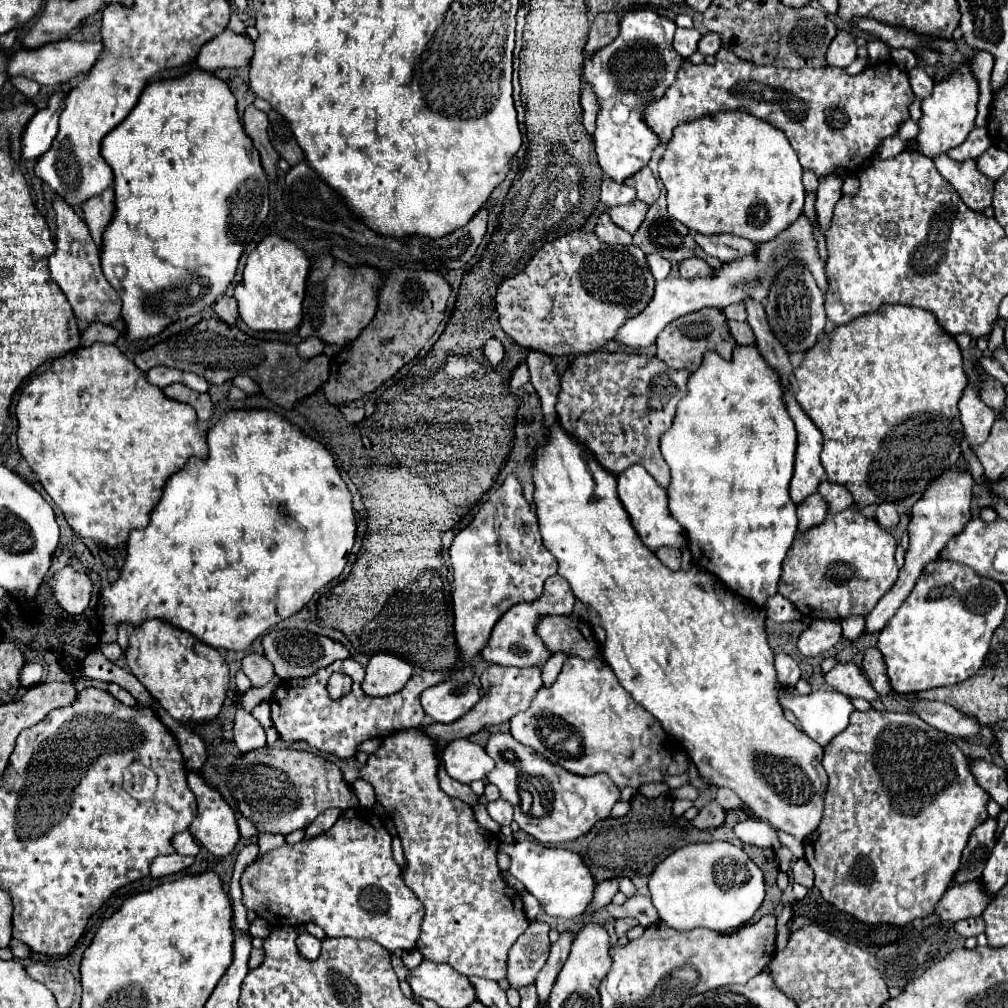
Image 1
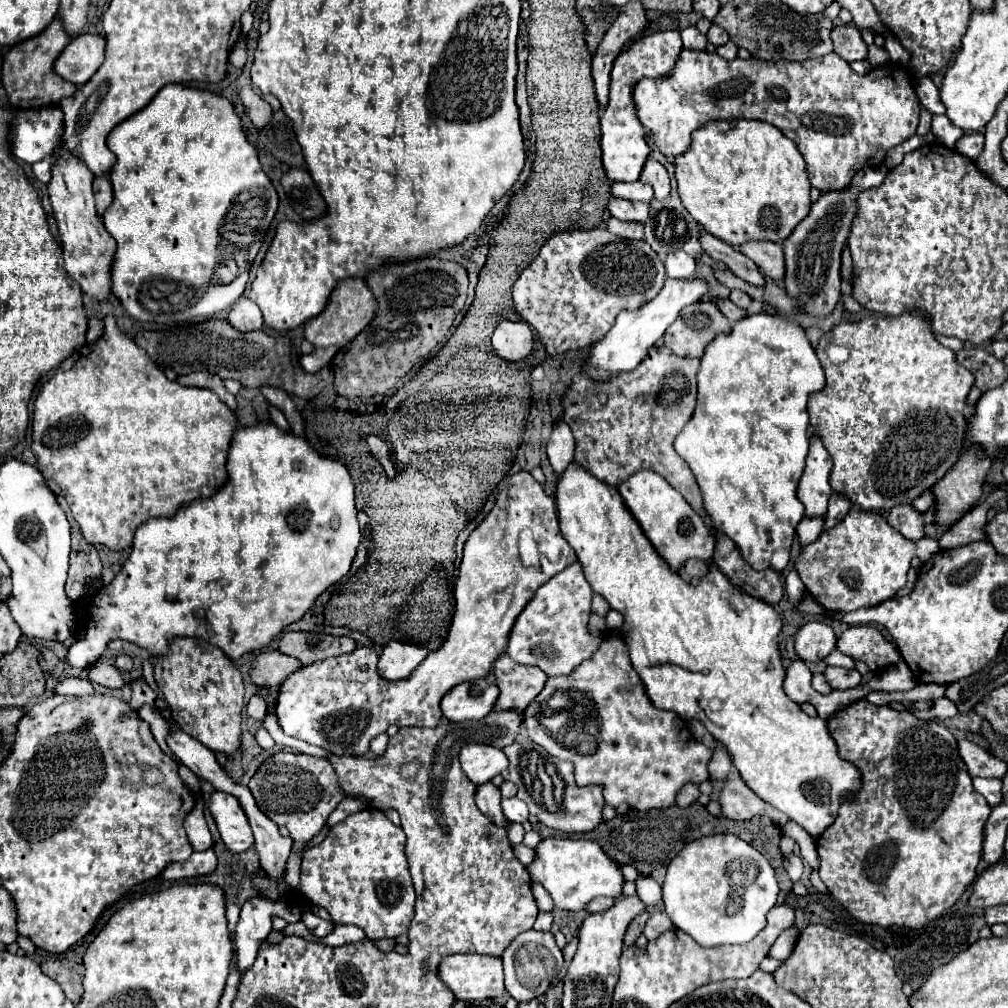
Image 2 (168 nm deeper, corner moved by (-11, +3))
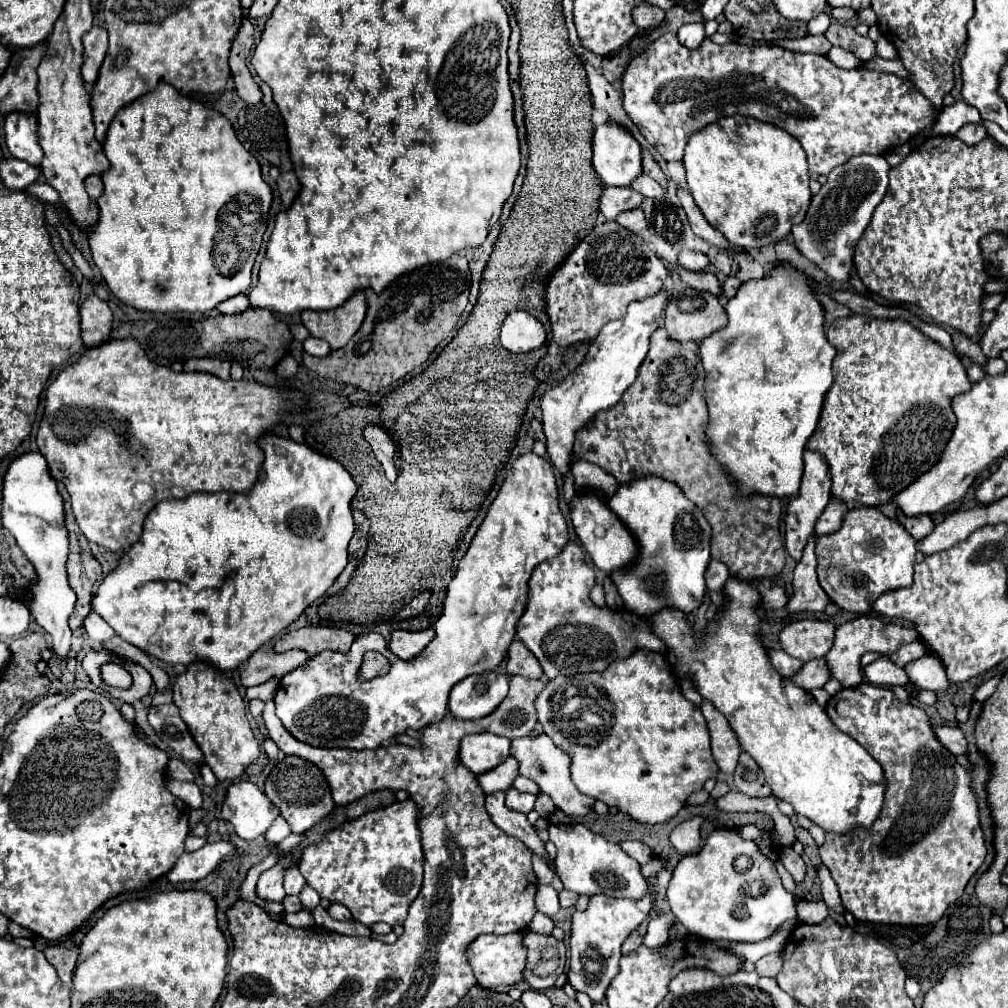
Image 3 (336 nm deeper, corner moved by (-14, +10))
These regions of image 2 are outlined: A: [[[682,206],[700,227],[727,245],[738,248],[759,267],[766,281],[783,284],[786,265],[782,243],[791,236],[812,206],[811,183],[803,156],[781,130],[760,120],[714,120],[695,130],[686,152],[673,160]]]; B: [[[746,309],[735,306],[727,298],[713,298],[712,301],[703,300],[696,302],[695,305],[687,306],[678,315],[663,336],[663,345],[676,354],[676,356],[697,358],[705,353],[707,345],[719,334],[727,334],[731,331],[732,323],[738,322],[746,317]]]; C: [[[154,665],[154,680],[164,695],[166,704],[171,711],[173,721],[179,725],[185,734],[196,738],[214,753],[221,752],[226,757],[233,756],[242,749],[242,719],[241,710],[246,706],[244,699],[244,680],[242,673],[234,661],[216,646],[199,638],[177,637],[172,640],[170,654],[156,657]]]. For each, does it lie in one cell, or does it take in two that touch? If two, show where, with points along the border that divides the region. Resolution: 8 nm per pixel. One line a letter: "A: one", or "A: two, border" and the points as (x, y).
A: two, border (781, 245), (775, 241), (752, 240), (746, 241), (737, 247)
B: two, border (711, 302), (721, 312), (731, 323)
C: one

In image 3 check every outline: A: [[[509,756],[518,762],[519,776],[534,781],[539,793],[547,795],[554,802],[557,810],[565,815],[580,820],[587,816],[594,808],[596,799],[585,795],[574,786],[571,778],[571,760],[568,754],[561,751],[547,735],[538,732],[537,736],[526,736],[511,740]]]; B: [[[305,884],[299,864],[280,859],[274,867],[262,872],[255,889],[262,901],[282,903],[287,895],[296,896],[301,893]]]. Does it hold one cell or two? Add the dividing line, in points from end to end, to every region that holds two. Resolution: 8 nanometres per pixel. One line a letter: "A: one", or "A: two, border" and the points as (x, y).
A: one
B: two, border (288, 862), (282, 872), (282, 886), (286, 895)

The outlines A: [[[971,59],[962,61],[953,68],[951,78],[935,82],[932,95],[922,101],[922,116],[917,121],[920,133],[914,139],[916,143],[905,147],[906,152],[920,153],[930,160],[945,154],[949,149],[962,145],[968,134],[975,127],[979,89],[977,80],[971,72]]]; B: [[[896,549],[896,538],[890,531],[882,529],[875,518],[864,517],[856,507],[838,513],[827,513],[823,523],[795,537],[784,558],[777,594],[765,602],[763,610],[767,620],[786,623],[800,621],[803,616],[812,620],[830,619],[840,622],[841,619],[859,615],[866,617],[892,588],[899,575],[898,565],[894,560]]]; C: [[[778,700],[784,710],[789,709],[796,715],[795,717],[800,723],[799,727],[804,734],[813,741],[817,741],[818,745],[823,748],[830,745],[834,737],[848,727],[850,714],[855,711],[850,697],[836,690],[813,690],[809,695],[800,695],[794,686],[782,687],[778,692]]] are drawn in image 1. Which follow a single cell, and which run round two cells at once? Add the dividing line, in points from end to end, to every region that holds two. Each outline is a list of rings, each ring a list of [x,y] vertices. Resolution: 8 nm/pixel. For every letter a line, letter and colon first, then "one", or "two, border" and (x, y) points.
A: one
B: two, border (777, 594), (779, 593), (786, 597), (801, 616)
C: one

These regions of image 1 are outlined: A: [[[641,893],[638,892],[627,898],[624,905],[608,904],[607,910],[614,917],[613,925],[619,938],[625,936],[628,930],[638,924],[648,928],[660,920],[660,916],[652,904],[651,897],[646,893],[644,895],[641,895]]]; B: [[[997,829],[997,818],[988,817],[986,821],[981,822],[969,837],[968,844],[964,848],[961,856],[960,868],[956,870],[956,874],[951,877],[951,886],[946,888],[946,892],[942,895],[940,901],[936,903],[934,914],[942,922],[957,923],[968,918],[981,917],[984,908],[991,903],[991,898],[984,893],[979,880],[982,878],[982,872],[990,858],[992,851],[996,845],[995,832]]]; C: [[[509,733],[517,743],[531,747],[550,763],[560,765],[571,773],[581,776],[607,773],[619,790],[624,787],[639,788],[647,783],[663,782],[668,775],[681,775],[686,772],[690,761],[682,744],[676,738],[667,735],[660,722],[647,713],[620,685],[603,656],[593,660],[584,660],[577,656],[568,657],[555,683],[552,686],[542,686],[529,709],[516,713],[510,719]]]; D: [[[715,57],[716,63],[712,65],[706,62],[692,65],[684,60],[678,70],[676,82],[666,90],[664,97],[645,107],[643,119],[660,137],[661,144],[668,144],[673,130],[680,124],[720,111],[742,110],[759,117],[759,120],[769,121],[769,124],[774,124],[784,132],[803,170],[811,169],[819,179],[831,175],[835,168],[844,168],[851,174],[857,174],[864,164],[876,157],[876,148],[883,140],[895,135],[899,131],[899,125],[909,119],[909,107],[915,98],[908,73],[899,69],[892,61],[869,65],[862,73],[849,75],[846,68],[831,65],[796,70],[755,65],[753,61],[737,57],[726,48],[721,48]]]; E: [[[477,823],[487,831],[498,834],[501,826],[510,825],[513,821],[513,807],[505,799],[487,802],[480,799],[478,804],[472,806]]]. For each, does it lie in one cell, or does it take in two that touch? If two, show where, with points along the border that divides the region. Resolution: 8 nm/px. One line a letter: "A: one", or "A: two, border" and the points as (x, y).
A: two, border (614, 919), (632, 916), (639, 923)
B: two, border (978, 881), (970, 880), (961, 884), (951, 885)
C: one
D: one
E: two, border (486, 803), (485, 809), (487, 814), (500, 826)

